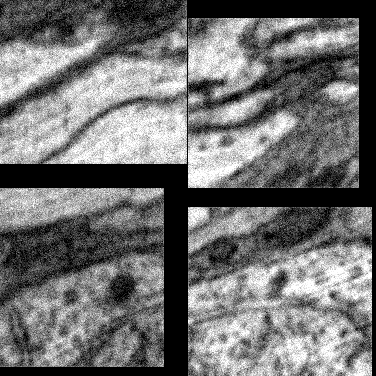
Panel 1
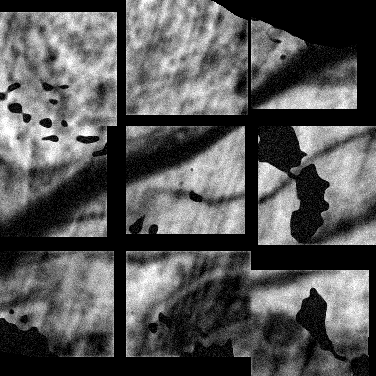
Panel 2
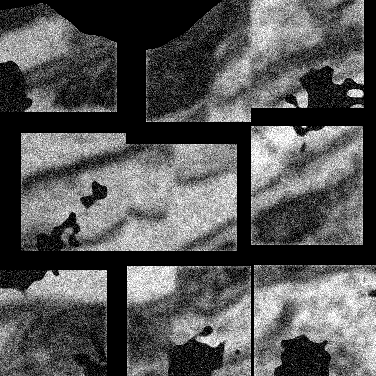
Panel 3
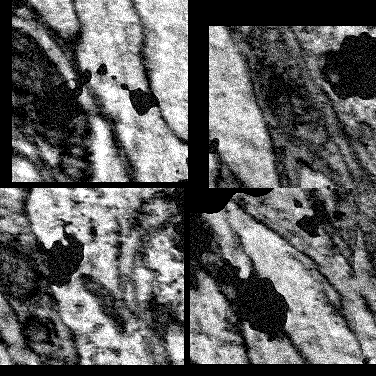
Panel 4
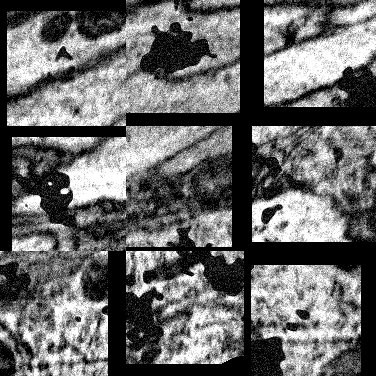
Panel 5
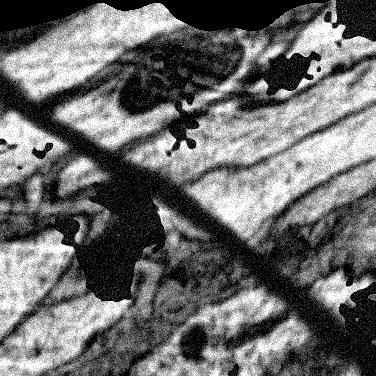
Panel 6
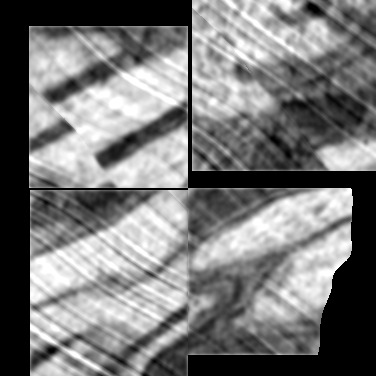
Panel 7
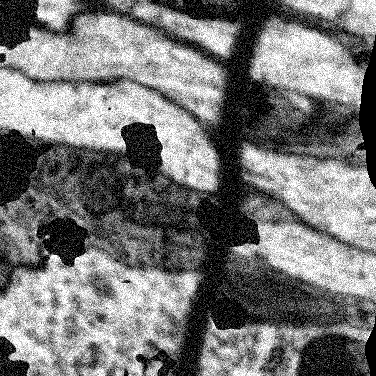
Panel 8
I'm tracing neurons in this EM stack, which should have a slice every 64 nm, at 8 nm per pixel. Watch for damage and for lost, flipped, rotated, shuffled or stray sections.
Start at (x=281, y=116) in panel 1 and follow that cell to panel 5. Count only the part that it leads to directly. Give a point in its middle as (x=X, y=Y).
(x=130, y=135)

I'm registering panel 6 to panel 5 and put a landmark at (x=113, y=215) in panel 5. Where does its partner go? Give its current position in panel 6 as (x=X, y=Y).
(x=183, y=261)

